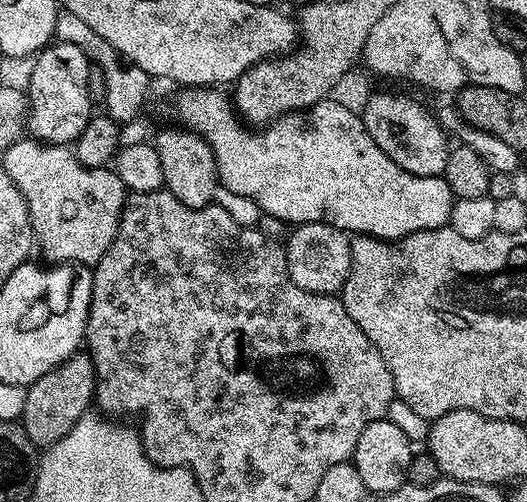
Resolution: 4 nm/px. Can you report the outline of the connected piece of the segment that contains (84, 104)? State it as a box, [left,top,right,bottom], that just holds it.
[26,41,94,146]

